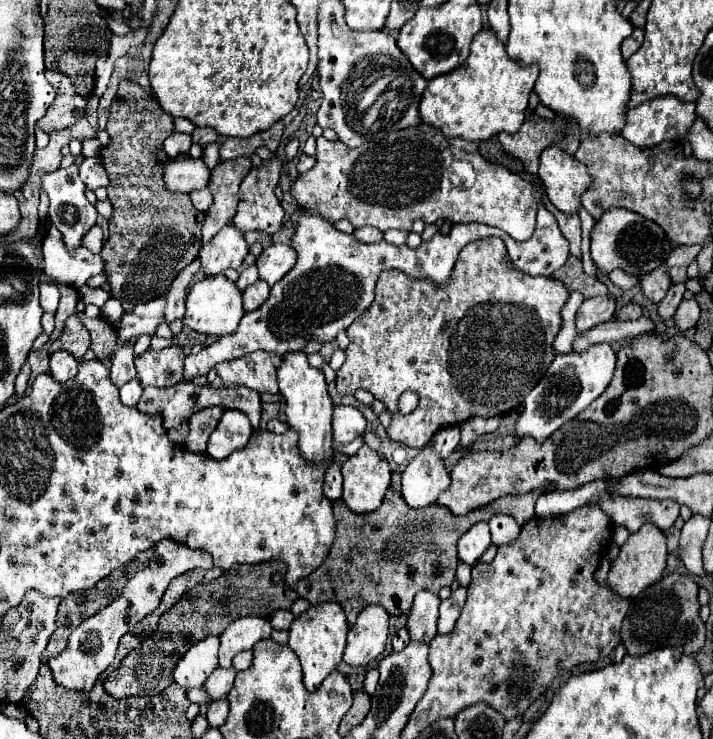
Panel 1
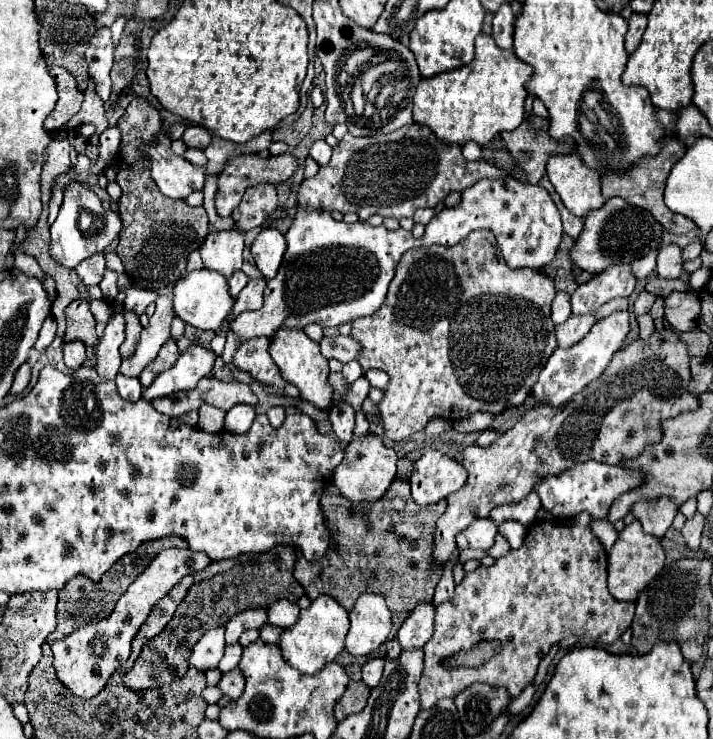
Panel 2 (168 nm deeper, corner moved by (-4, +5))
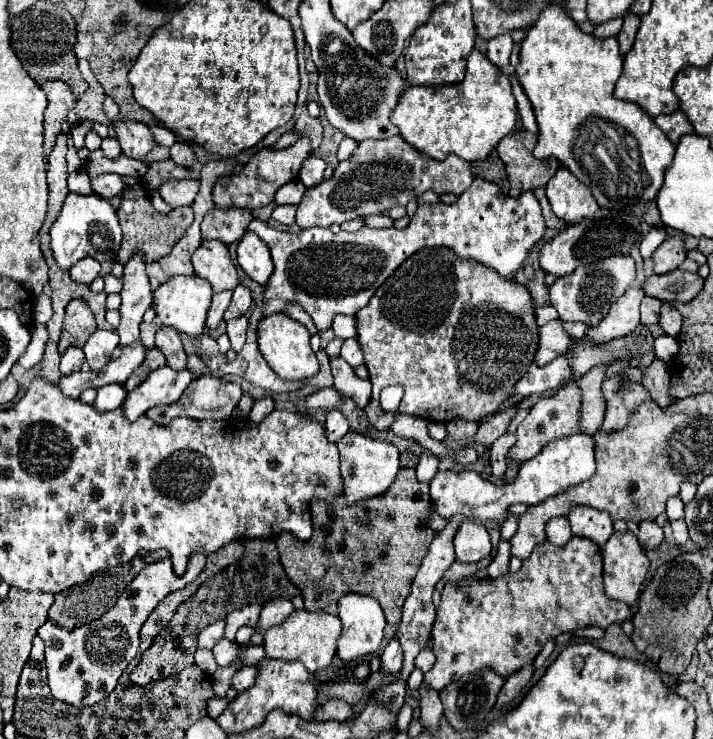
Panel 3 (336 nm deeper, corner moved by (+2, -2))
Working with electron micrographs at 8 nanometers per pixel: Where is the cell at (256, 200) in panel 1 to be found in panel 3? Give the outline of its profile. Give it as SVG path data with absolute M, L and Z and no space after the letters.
M213 208L201 222L203 240L221 240L223 244L233 244L245 234L251 218L253 216L249 210Z

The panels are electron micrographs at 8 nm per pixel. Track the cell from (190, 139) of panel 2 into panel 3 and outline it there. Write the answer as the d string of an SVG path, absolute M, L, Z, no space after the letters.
M175 142L175 144L169 148L169 154L171 154L171 160L173 160L177 166L183 166L183 168L191 168L193 162L195 162L195 154L193 154L193 148L191 148L189 144Z

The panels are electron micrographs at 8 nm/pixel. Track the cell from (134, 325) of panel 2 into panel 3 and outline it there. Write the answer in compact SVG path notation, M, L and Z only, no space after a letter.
M135 252L129 262L125 264L125 274L123 274L123 290L121 290L121 324L117 328L121 346L131 344L139 338L139 324L143 320L145 310L153 302L151 294L151 284L145 274L145 262L139 252Z

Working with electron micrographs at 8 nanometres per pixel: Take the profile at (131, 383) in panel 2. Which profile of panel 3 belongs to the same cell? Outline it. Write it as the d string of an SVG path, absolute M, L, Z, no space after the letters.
M109 384L105 388L97 388L93 408L97 412L115 410L121 404L121 400L125 400L125 396L127 396L127 392L125 392L125 388L121 388L121 384Z

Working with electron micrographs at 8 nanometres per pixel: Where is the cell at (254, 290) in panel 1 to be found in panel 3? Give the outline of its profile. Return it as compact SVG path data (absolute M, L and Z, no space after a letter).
M239 284L239 286L233 290L231 304L229 304L227 310L225 310L225 322L243 316L249 308L251 308L251 292L249 292L247 286L241 286L241 284Z

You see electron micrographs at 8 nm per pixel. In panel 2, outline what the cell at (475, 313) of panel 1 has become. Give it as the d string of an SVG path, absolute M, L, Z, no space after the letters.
M477 229L477 231L471 231L459 245L455 245L453 249L443 249L441 245L431 245L427 249L411 249L407 251L401 261L397 263L397 269L395 269L395 277L389 285L389 291L387 291L387 299L385 303L381 305L379 311L375 311L373 315L369 317L361 317L361 319L355 319L353 321L353 327L351 327L351 337L359 341L361 349L357 353L357 361L359 365L363 367L363 371L367 373L369 369L381 369L385 371L391 381L389 381L389 387L385 391L385 401L379 403L379 413L381 413L381 419L383 419L383 427L385 427L385 435L391 439L391 441L407 441L413 433L417 431L423 431L425 425L435 419L435 417L441 417L445 421L457 421L457 419L463 419L463 417L469 417L477 411L483 411L483 413L501 413L509 407L519 407L525 397L531 393L543 365L547 363L547 359L551 357L551 353L557 349L557 339L555 339L555 323L551 319L551 303L555 299L555 283L549 275L541 273L541 271L531 271L531 269L511 269L499 249L497 249L497 241L495 241L495 235L491 231L483 231L483 229Z

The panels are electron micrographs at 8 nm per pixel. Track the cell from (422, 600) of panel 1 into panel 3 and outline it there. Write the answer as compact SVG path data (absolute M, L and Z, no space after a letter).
M391 640L381 654L381 672L391 676L397 674L399 670L401 670L401 646L397 644L397 640Z

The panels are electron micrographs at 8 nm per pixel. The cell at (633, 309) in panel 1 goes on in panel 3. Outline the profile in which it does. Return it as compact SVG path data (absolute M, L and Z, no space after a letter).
M645 296L641 302L641 324L655 324L659 322L659 310L661 310L661 300Z

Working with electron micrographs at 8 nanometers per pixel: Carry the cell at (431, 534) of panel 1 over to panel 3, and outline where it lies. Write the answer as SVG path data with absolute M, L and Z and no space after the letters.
M401 468L389 490L377 498L359 500L355 504L349 504L343 496L337 496L333 500L313 498L311 500L313 536L305 542L297 542L299 546L295 546L295 536L291 536L289 532L277 536L277 550L281 554L281 564L285 566L289 580L301 590L305 608L311 612L321 610L337 614L337 600L345 592L367 594L381 604L387 624L399 624L401 608L411 592L413 576L417 574L423 556L427 554L427 548L433 540L433 530L429 530L429 526L425 524L425 516L429 516L431 512L427 492L429 486L417 480L415 468Z

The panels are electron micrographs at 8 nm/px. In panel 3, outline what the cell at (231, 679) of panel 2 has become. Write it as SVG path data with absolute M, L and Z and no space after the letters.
M243 666L235 676L233 676L233 688L237 692L241 690L247 690L255 684L255 678L257 678L257 666Z

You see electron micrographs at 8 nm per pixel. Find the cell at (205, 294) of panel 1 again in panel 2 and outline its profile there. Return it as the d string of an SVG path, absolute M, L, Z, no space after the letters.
M199 269L181 277L173 287L173 295L175 295L175 301L173 301L175 315L181 317L187 325L193 325L197 329L217 331L223 325L223 321L229 317L235 305L235 299L229 293L227 279L221 273L207 271L207 269Z

